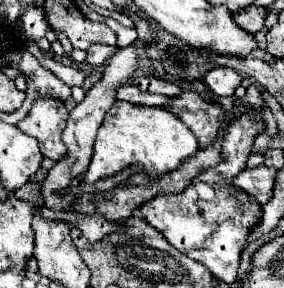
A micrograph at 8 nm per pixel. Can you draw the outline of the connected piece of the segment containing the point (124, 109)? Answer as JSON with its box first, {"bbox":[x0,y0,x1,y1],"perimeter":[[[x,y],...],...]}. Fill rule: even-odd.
{"bbox":[83,101,199,185],"perimeter":[[[115,101],[115,105],[107,111],[103,125],[97,131],[93,159],[91,159],[89,169],[83,175],[83,181],[95,183],[97,179],[115,175],[125,167],[141,163],[147,177],[129,177],[129,185],[151,183],[153,179],[181,167],[181,163],[189,155],[195,155],[197,149],[199,145],[197,145],[195,135],[167,109],[139,107],[127,101]]]}

